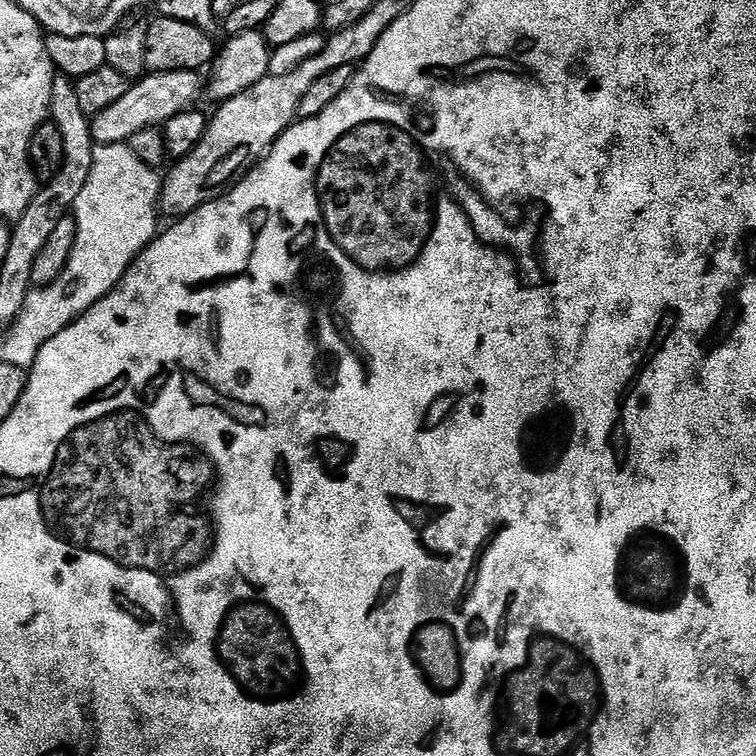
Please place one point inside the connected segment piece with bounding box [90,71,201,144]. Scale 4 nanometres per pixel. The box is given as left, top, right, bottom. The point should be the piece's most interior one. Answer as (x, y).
(152, 100)

